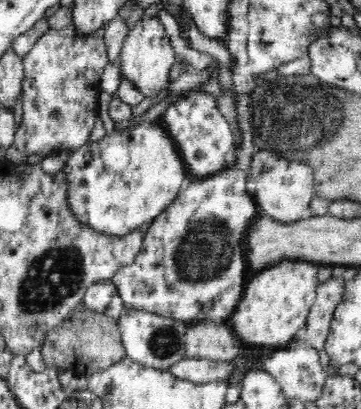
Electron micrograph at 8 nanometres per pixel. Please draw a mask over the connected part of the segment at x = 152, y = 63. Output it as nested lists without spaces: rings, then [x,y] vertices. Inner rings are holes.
[[[158,17],[146,18],[146,21],[136,21],[123,41],[120,59],[120,74],[132,82],[145,97],[154,97],[158,95],[161,89],[164,89],[170,82],[170,70],[174,65],[174,50],[170,47],[170,38],[166,35],[164,27]]]

